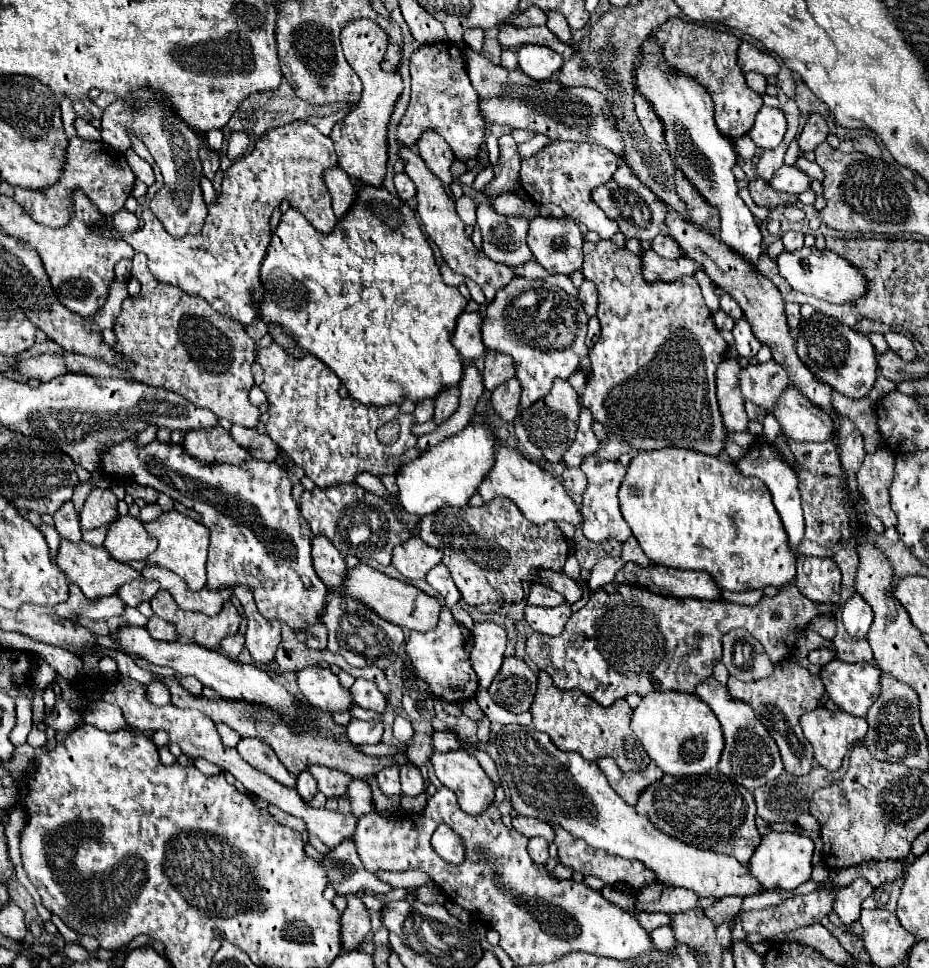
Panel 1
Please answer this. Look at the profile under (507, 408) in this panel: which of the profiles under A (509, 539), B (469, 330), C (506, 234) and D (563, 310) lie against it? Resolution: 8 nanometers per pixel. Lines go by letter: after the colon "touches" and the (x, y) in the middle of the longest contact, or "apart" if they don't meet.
A: apart
B: apart
C: apart
D: touches (520, 395)

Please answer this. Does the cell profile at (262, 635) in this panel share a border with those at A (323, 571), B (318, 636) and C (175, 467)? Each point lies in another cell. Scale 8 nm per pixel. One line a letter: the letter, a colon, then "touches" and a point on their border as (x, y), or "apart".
A: apart
B: apart
C: touches (256, 603)

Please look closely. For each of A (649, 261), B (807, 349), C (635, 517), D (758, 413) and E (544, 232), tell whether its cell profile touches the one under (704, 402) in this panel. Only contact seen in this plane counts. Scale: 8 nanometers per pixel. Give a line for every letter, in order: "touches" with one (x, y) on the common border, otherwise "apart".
A: touches (658, 281)
B: apart
C: touches (679, 447)
D: apart
E: touches (582, 255)

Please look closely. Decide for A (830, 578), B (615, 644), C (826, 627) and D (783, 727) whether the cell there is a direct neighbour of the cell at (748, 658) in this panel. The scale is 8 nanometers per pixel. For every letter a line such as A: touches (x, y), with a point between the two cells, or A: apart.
A: apart
B: touches (752, 636)
C: apart
D: touches (753, 680)

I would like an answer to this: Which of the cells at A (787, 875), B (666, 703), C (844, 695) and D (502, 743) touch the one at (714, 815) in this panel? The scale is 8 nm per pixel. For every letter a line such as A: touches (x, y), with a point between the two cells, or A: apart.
A: touches (753, 850)
B: touches (689, 775)
C: apart
D: touches (686, 842)

